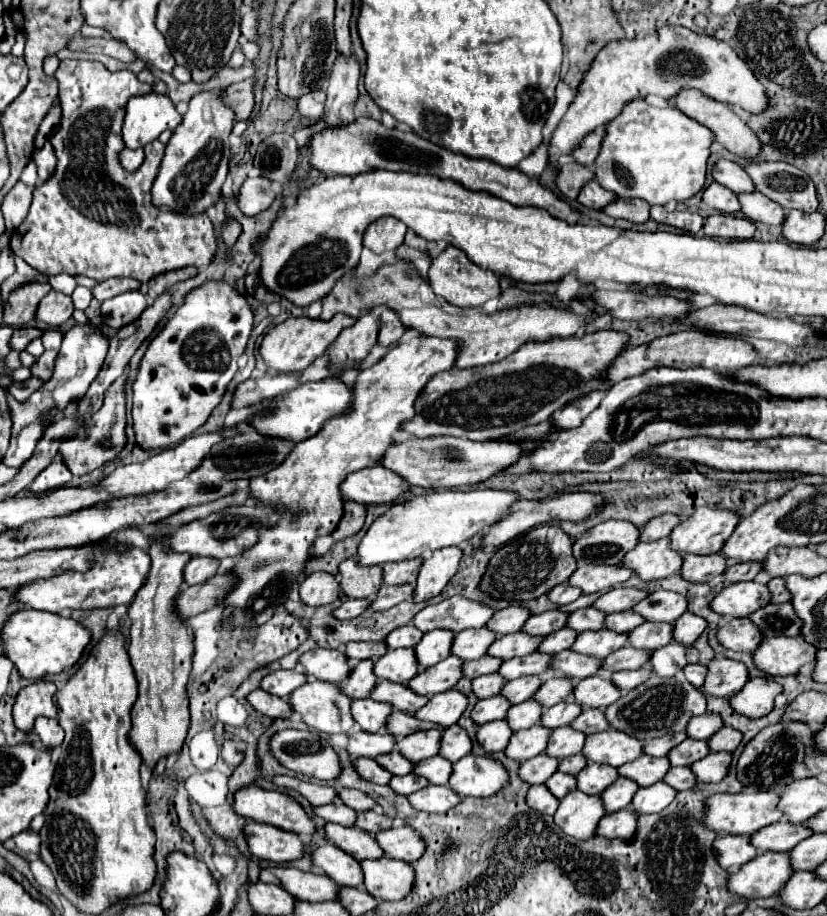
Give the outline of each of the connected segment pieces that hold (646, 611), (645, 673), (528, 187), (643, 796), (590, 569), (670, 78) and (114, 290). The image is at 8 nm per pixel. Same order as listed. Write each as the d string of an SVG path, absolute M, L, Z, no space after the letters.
M654 591L650 597L634 605L636 613L642 613L646 621L668 621L674 623L682 613L686 613L688 601L674 591Z
M640 667L636 671L618 671L612 675L612 681L614 681L614 685L618 685L618 689L632 691L636 685L644 683L650 677L650 673L652 673L652 669L648 669L648 667Z
M358 117L352 123L340 127L326 127L322 133L310 137L306 149L310 149L310 167L324 175L360 175L376 169L386 171L410 171L434 175L438 179L450 179L462 183L470 191L486 191L492 193L512 205L534 205L546 209L552 217L560 217L562 221L576 225L580 223L580 211L574 209L564 199L556 197L550 189L542 187L536 179L530 179L518 169L506 169L488 159L472 159L440 145L434 145L412 131L390 129L372 117Z
M658 781L652 787L638 789L638 793L634 795L632 809L638 811L640 815L660 813L662 809L666 809L674 801L674 797L676 797L676 789L666 785L666 781Z
M580 565L570 577L570 585L580 587L584 593L608 591L616 585L622 585L632 577L632 569L620 565Z
M666 25L646 37L620 39L604 45L604 49L586 69L578 85L578 95L552 133L548 145L550 167L560 169L560 155L572 155L590 131L594 131L598 125L610 123L630 101L644 99L650 93L670 101L682 89L696 89L710 99L716 99L724 105L738 105L756 115L770 109L766 87L754 77L750 67L726 41L694 33L680 25Z
M108 279L104 283L98 283L94 289L92 289L92 295L102 303L106 299L112 299L120 293L128 293L128 291L140 291L140 283L134 281L134 279Z

